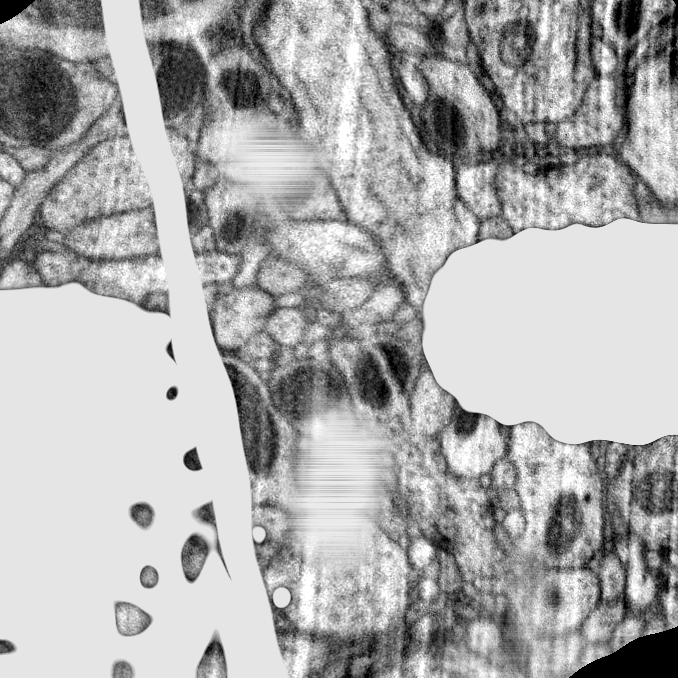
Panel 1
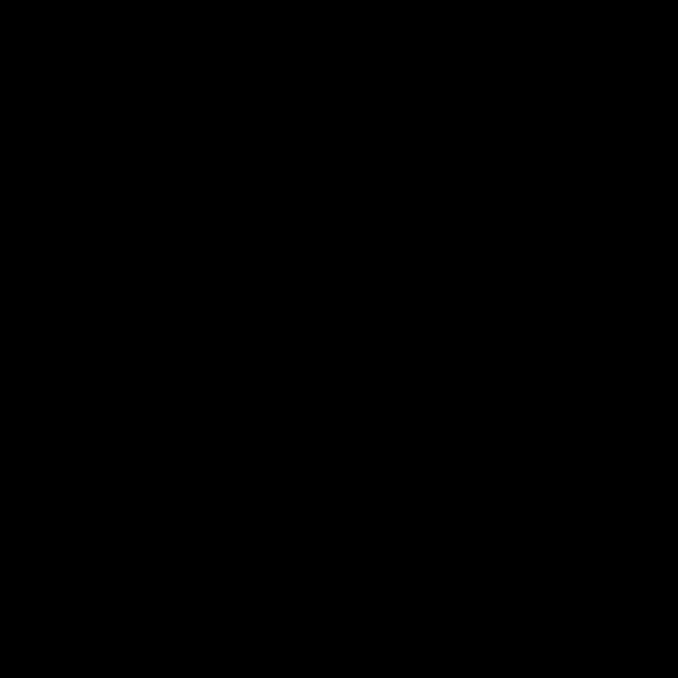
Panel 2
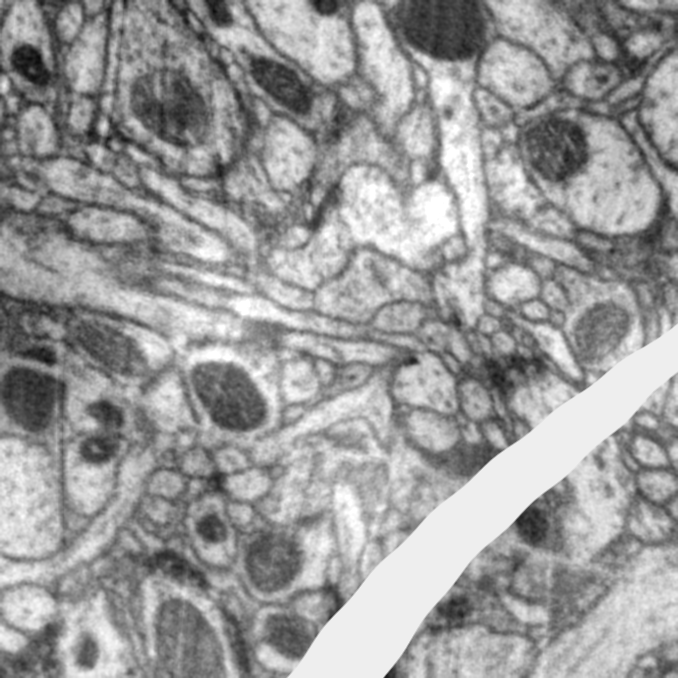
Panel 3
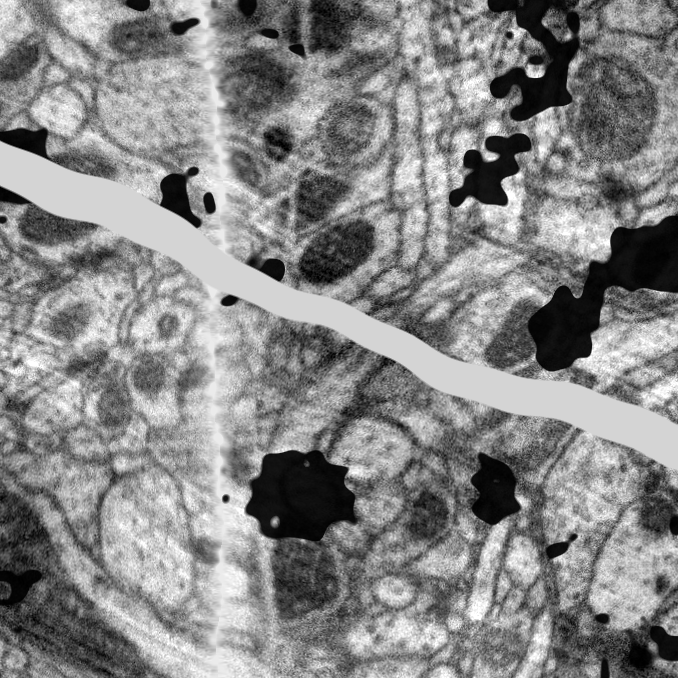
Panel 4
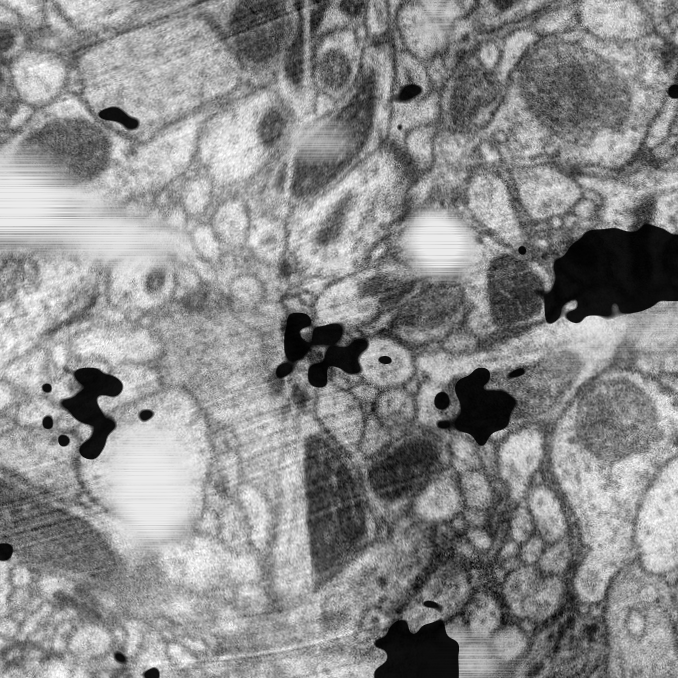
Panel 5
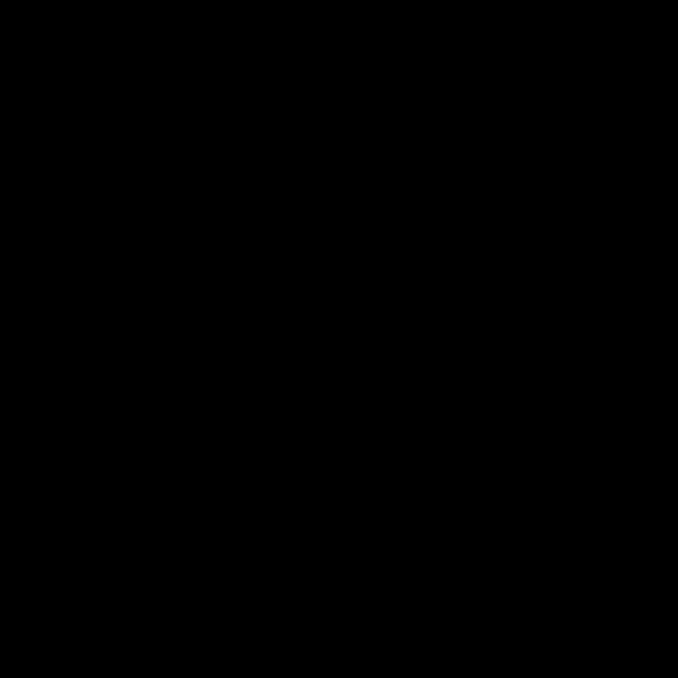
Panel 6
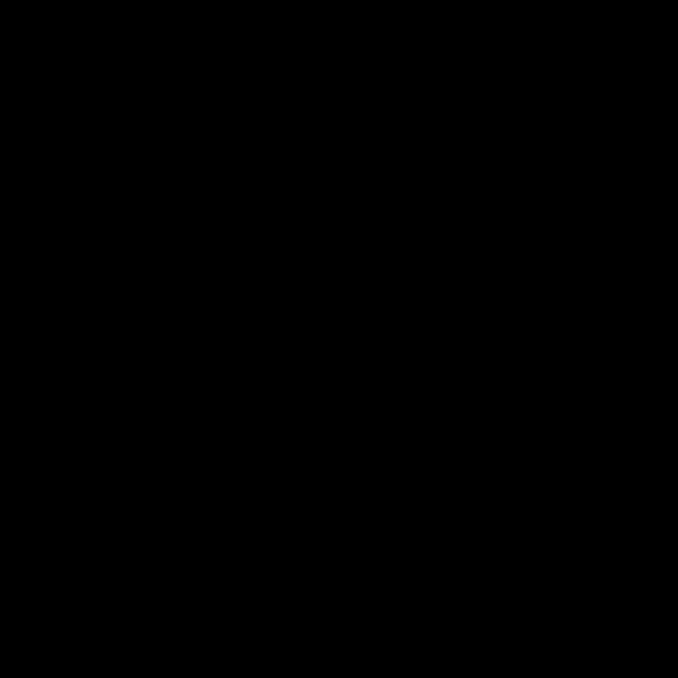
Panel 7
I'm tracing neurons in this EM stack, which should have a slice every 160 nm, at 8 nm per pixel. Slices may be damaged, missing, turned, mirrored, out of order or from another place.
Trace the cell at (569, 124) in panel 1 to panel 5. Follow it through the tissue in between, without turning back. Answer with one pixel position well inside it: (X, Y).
(548, 191)

